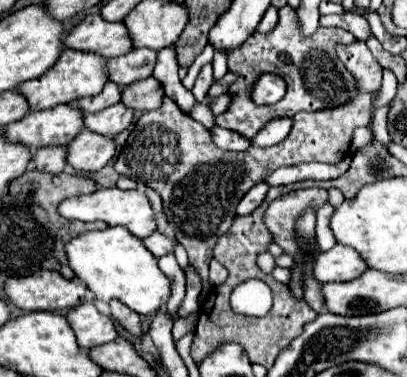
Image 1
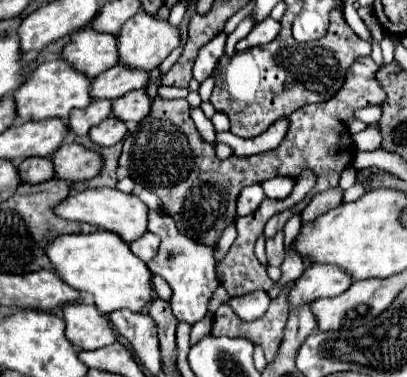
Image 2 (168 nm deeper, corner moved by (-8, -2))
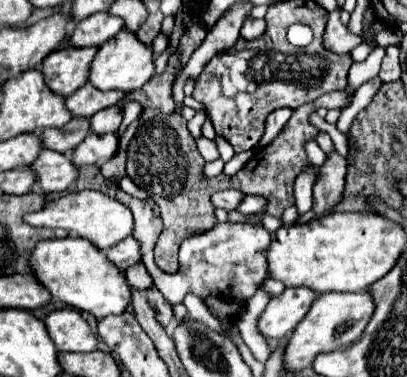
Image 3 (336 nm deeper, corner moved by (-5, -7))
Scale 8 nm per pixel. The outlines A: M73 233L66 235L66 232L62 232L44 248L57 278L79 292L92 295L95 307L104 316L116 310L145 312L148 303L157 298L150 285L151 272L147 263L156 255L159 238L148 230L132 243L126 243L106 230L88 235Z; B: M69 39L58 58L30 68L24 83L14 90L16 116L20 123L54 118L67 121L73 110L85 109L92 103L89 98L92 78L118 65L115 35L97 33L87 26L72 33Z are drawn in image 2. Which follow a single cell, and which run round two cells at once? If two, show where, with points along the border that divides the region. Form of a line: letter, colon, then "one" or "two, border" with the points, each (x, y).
A: two, border (129, 243), (129, 249), (146, 264)
B: two, border (58, 58), (62, 58), (73, 69), (91, 78)

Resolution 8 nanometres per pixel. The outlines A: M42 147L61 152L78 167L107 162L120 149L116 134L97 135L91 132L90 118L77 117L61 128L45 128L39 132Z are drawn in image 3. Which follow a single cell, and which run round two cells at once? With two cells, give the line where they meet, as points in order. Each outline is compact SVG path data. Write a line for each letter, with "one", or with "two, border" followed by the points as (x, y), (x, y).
A: two, border (91, 132), (72, 151), (72, 158)

